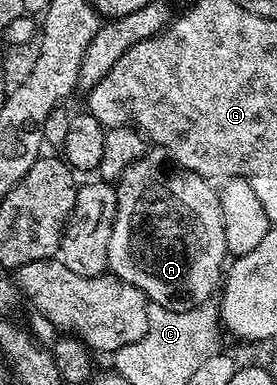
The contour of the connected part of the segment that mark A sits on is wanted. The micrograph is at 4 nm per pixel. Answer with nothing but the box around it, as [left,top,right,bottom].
[108,156,228,310]

